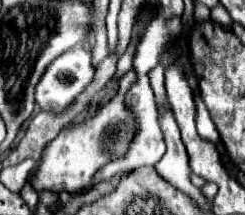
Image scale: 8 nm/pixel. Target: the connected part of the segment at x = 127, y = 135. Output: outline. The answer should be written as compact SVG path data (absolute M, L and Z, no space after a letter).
M129 70L119 84L119 92L115 94L115 98L101 108L101 112L95 118L89 118L85 122L81 122L77 128L67 128L63 130L43 152L43 160L37 168L35 180L33 180L33 188L35 190L53 190L53 192L75 192L81 188L87 188L93 180L93 176L109 162L113 160L121 160L125 158L131 140L135 138L137 132L137 122L133 112L127 108L125 104L125 96L129 92L129 88L135 84L137 74L135 70Z

